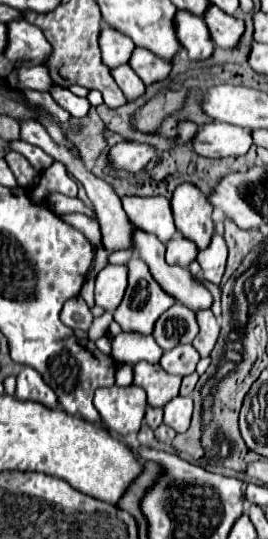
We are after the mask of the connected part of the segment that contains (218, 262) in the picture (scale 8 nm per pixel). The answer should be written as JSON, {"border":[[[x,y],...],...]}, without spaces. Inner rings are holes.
{"border":[[[215,234],[213,244],[205,252],[197,254],[197,262],[203,268],[205,280],[219,286],[225,272],[225,262],[227,262],[227,244],[225,244],[223,236]]]}

